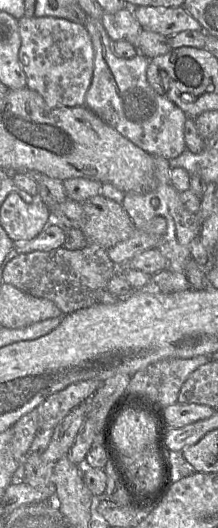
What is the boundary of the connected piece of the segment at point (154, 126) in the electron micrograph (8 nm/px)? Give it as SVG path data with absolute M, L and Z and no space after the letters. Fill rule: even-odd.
M87 16L85 27L94 50L94 70L84 106L152 156L168 160L178 157L187 149L184 124L189 117L150 86L146 77L150 59L139 52L130 59L117 57L101 20Z

